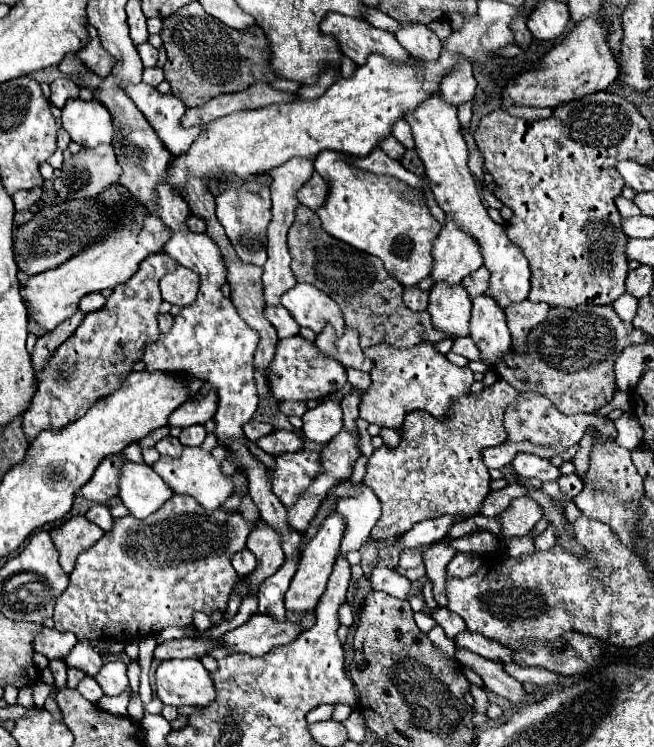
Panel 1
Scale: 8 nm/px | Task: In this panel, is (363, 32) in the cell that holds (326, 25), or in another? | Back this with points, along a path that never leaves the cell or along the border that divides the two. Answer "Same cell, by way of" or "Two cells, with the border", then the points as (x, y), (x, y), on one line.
Same cell, by way of (338, 19)

